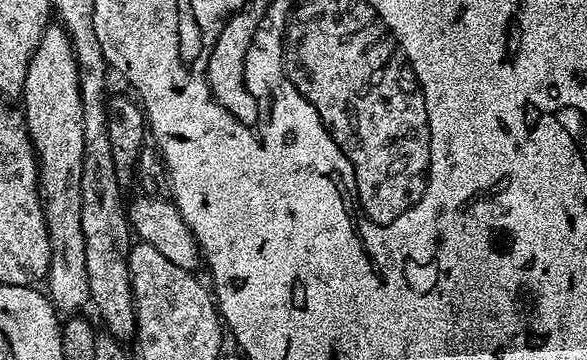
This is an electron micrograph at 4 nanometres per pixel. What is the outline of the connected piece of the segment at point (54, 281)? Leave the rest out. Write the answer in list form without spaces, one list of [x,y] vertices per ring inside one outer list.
[[[49,23],[48,29],[34,50],[30,70],[22,93],[22,111],[28,127],[28,136],[36,150],[40,170],[40,198],[44,205],[44,217],[48,223],[48,237],[52,247],[52,261],[46,277],[46,295],[61,313],[76,312],[89,303],[88,275],[86,274],[86,246],[82,234],[82,158],[83,158],[83,102],[79,88],[79,64],[75,58],[71,38],[59,23]]]

